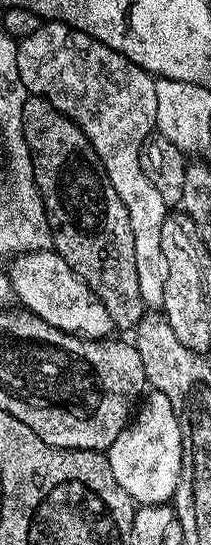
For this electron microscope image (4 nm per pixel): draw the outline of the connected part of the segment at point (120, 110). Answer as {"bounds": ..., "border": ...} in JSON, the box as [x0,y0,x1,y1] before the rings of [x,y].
{"bounds":[17,21,167,309],"border":[[[45,21],[35,33],[31,33],[17,44],[17,64],[19,77],[29,95],[40,95],[55,109],[59,109],[68,119],[75,121],[79,129],[89,139],[99,161],[105,170],[105,176],[111,181],[111,189],[119,193],[119,201],[131,217],[131,229],[135,233],[135,273],[139,273],[139,293],[146,308],[157,309],[163,301],[163,285],[167,279],[167,261],[163,261],[163,221],[167,208],[163,197],[151,185],[147,173],[143,173],[141,164],[141,146],[147,136],[154,134],[155,121],[155,85],[154,76],[135,65],[127,57],[115,53],[107,45],[92,39],[87,33],[77,31],[66,23]]]}

